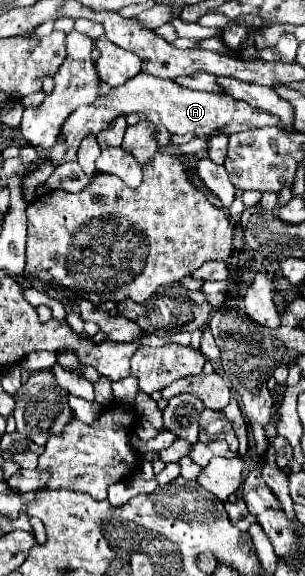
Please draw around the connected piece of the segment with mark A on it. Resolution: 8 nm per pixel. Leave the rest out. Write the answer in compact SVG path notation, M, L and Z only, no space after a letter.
M139 73L139 75L131 77L119 89L111 89L107 95L99 97L95 103L81 105L79 109L75 109L67 117L67 121L63 123L61 135L57 137L53 147L49 147L49 149L35 147L35 151L37 151L37 167L41 165L41 161L47 161L47 163L51 163L55 167L61 165L61 163L67 163L67 161L75 161L77 159L77 149L79 149L81 141L87 135L97 137L117 117L127 117L127 115L133 115L133 113L135 115L145 115L149 111L159 115L161 125L169 133L177 133L177 135L193 133L193 137L201 137L201 139L211 137L211 133L215 133L217 129L221 129L223 135L231 137L235 133L243 133L243 131L249 131L249 129L279 125L279 117L275 117L273 113L267 113L263 109L251 107L245 101L235 101L233 97L227 97L225 93L191 91L191 89L179 87L171 79L157 79L157 77L151 77L147 73Z

